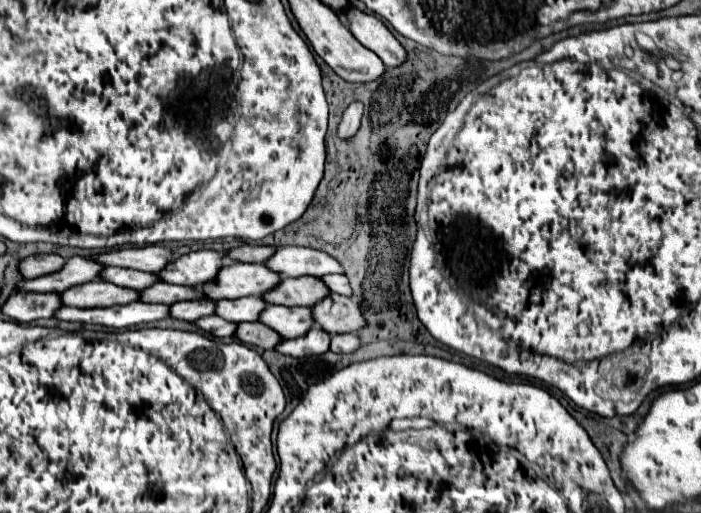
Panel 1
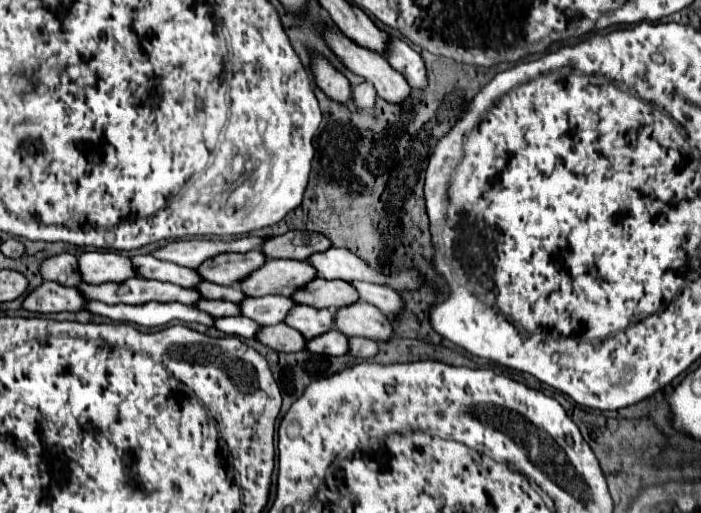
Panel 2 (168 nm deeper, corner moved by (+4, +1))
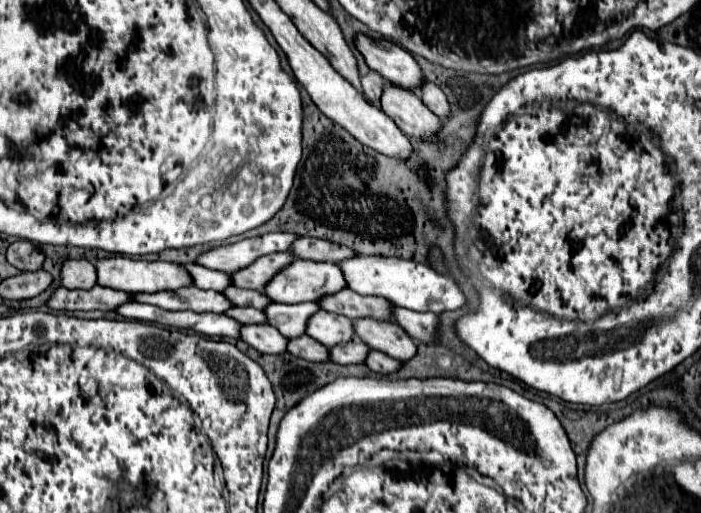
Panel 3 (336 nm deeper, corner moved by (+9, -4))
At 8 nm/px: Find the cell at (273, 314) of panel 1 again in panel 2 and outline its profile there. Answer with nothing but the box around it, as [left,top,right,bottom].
[286,305,334,341]

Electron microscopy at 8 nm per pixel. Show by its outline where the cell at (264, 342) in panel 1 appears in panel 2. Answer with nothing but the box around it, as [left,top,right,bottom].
[258,323,306,351]

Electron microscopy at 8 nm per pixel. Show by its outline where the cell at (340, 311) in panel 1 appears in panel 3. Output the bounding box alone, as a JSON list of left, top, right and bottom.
[353,318,417,362]

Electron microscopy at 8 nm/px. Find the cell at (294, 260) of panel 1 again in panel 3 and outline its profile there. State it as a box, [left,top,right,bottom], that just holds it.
[337,256,465,314]

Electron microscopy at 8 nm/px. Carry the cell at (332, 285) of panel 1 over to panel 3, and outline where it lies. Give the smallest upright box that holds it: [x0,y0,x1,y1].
[391,306,437,342]

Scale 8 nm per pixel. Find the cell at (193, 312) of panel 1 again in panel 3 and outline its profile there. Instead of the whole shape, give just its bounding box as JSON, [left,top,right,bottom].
[225,308,265,324]

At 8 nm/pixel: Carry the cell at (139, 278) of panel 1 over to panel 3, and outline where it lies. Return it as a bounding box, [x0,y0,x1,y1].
[181,264,231,292]

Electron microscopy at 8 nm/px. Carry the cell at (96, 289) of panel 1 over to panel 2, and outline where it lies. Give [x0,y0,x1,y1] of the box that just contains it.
[78,277,202,305]

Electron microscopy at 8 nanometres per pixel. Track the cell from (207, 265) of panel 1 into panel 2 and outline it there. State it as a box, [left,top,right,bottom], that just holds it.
[198,249,268,285]

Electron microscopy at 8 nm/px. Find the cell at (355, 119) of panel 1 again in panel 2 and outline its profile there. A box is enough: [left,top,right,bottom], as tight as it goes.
[352,81,376,109]

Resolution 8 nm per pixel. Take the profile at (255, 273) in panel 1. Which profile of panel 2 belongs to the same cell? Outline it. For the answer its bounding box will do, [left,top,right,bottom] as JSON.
[242,259,318,297]

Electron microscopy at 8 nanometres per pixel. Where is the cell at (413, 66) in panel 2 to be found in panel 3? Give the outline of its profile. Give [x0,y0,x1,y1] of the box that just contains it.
[419,82,449,118]

